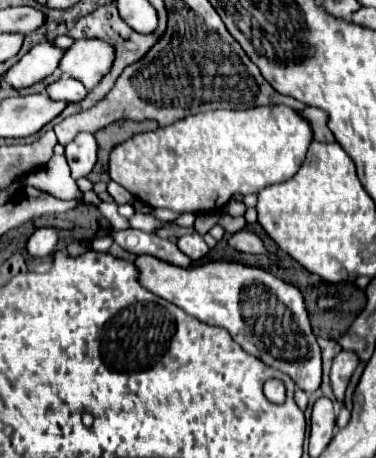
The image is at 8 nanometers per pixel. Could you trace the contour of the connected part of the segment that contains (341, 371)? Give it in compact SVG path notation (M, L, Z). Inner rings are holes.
M340 350L340 352L334 356L332 370L330 370L330 380L332 380L332 388L334 388L336 402L338 402L340 406L344 406L344 394L346 394L348 382L350 382L350 378L352 378L352 372L356 370L358 364L360 364L360 358L358 358L356 352Z

